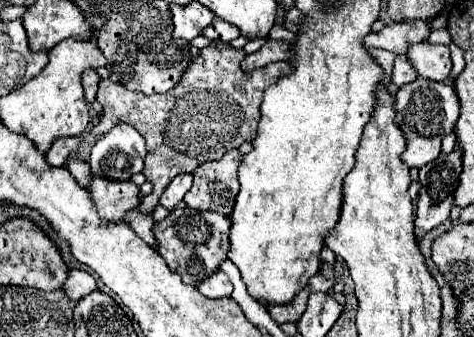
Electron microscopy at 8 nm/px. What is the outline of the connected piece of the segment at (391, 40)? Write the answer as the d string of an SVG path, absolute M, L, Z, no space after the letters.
M415 19L409 23L391 23L379 33L369 33L365 37L365 45L391 51L393 55L403 55L407 53L407 47L425 41L429 33L431 33L431 23L423 19Z

